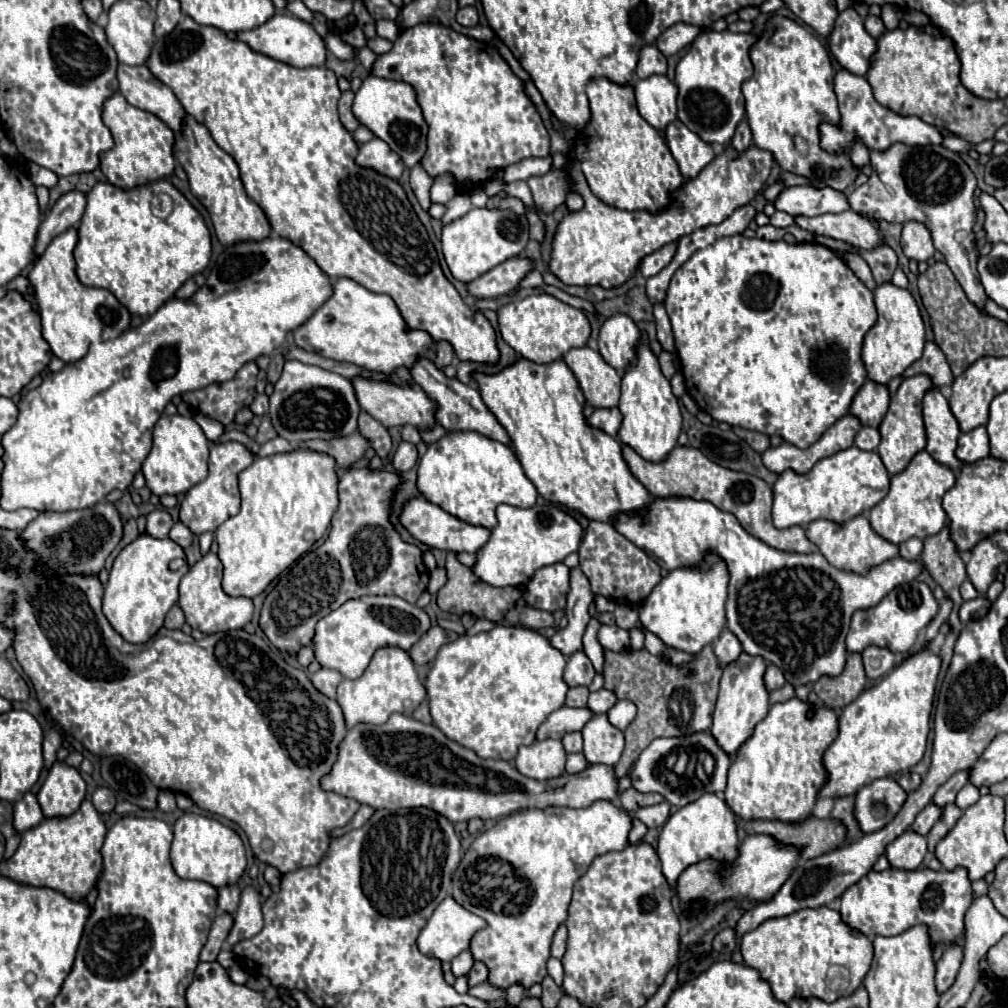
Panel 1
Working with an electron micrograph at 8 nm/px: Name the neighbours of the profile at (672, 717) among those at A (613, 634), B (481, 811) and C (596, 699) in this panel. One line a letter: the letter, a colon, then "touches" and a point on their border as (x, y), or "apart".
A: touches (615, 650)
B: touches (613, 774)
C: touches (611, 692)

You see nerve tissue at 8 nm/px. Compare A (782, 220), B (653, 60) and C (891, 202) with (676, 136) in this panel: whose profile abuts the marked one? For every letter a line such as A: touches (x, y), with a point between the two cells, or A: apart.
A: apart
B: apart
C: apart

